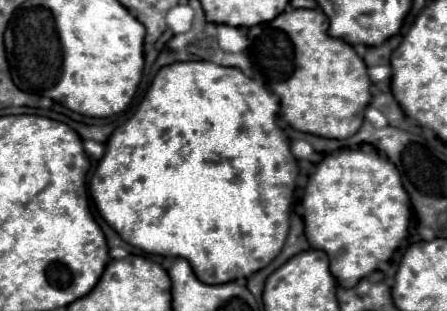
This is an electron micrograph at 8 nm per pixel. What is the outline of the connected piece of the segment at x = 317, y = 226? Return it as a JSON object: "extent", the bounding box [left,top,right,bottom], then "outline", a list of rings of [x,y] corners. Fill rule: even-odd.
{"extent":[303,143,409,287],"outline":[[[363,143],[356,150],[340,149],[327,154],[317,163],[315,173],[309,177],[303,197],[303,221],[305,237],[311,249],[321,249],[331,259],[331,273],[343,287],[353,287],[359,279],[377,269],[381,261],[387,261],[393,251],[408,236],[409,193],[403,187],[399,169],[372,145]]]}

